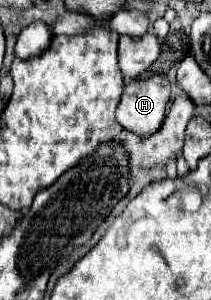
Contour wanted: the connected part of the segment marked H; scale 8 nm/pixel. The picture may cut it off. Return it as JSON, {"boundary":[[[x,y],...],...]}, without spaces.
{"boundary":[[[161,74],[129,82],[115,112],[117,122],[123,126],[123,130],[143,138],[147,134],[155,134],[155,130],[159,130],[163,124],[169,94],[169,80]]]}

